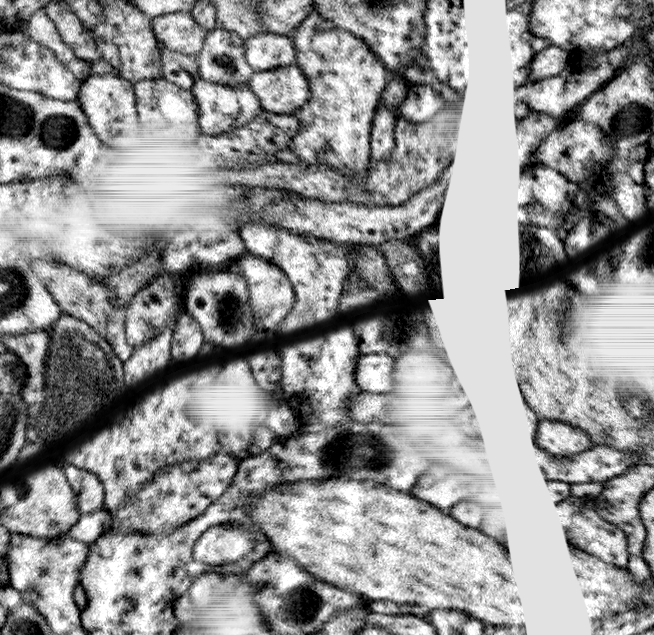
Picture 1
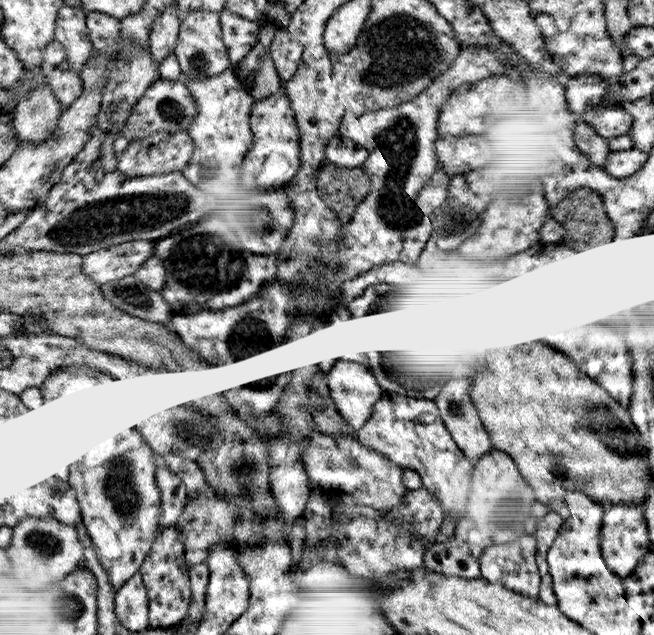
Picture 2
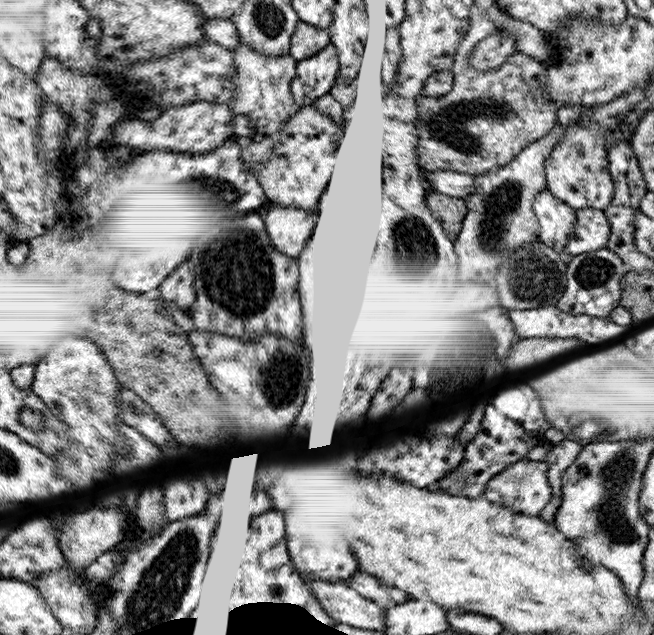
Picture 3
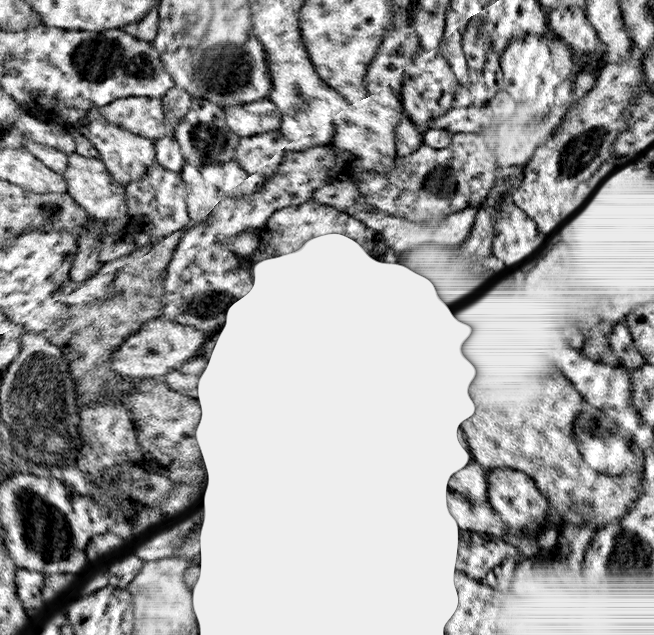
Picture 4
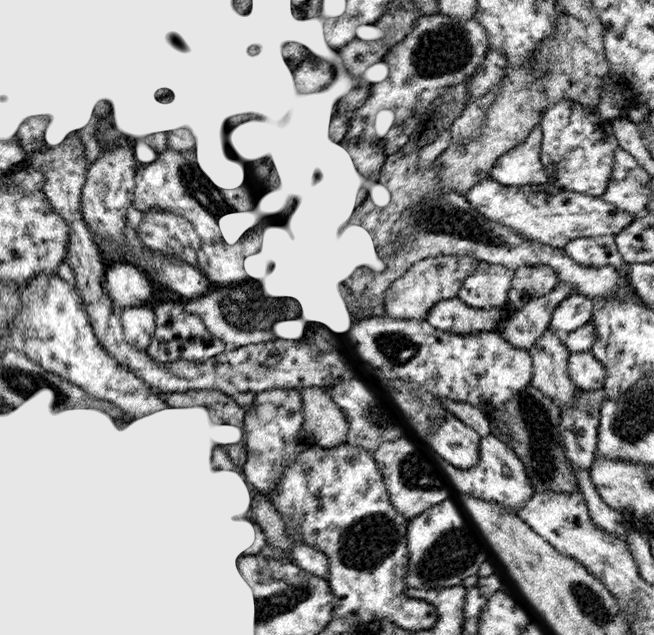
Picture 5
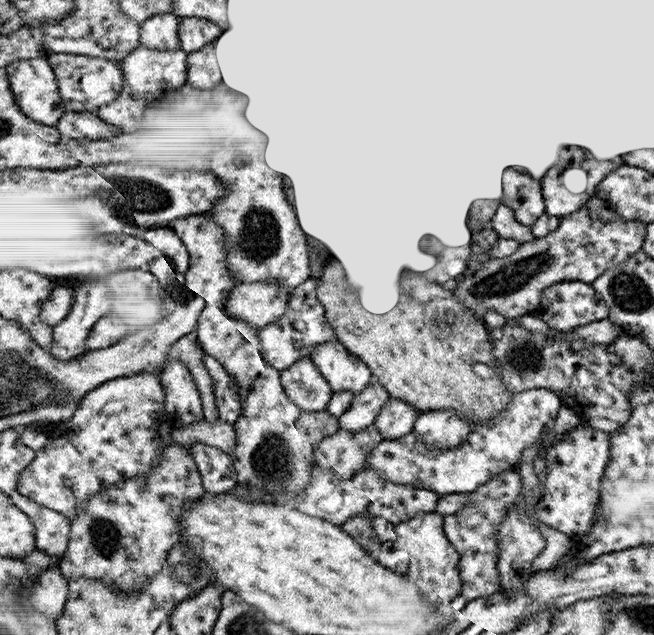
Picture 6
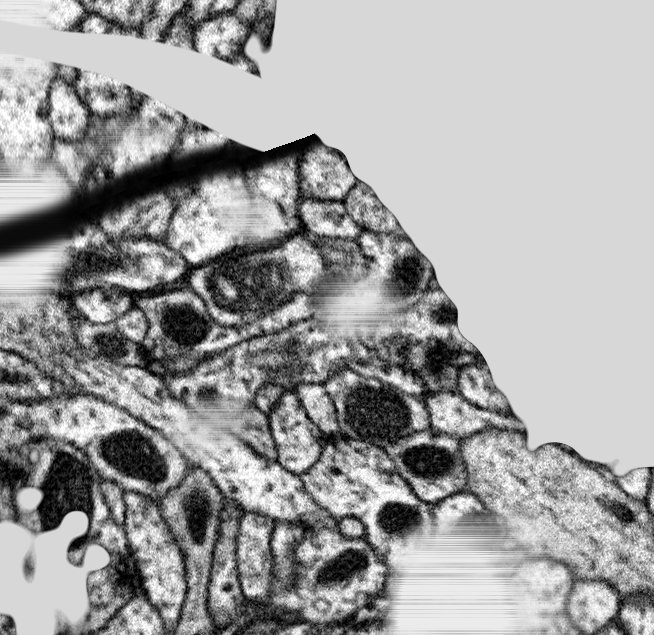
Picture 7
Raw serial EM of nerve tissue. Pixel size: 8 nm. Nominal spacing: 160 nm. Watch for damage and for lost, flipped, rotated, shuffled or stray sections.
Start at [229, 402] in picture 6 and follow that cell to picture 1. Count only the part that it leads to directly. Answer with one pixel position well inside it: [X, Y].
[224, 304]

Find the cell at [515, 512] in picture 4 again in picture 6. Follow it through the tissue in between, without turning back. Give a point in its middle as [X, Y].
[443, 430]

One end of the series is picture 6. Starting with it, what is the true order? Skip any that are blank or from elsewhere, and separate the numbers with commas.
6, 1, 4, 3, 2, 7, 5

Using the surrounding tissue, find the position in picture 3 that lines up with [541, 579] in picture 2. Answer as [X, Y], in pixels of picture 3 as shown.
[543, 499]

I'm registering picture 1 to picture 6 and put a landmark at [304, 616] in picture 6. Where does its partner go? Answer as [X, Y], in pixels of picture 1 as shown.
[364, 575]

